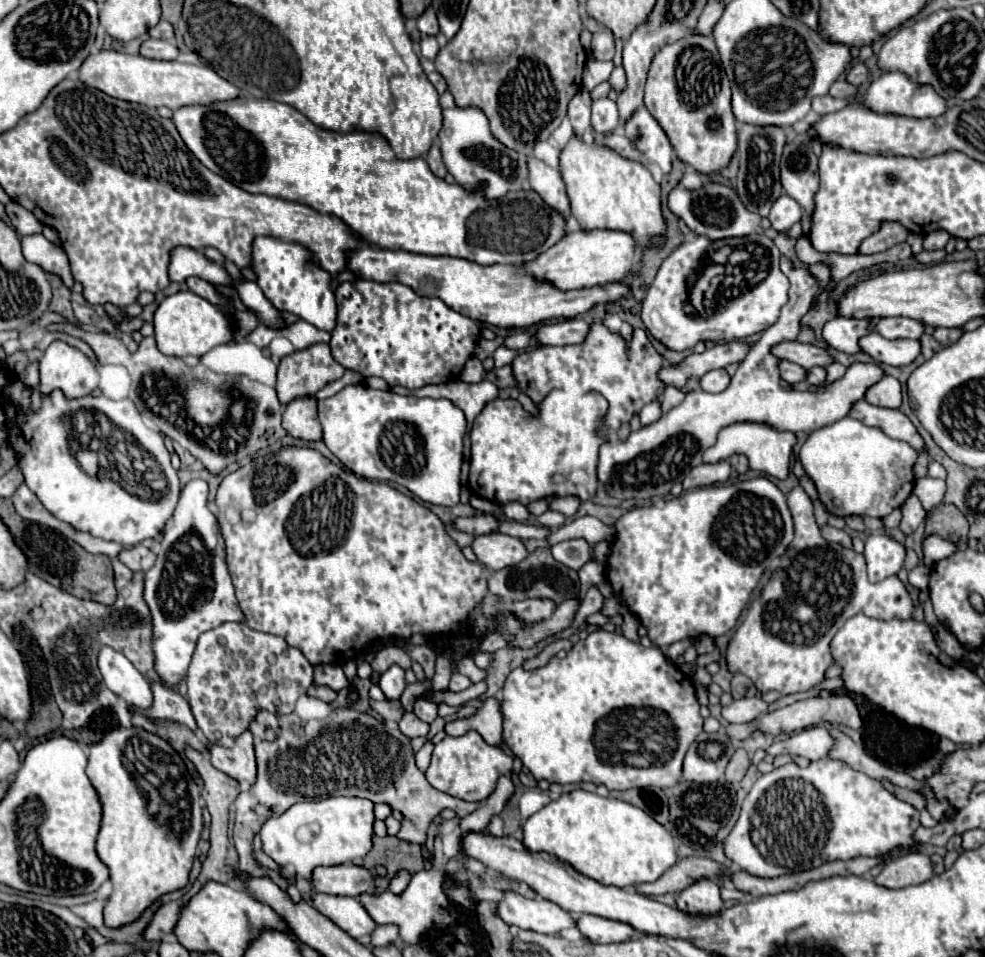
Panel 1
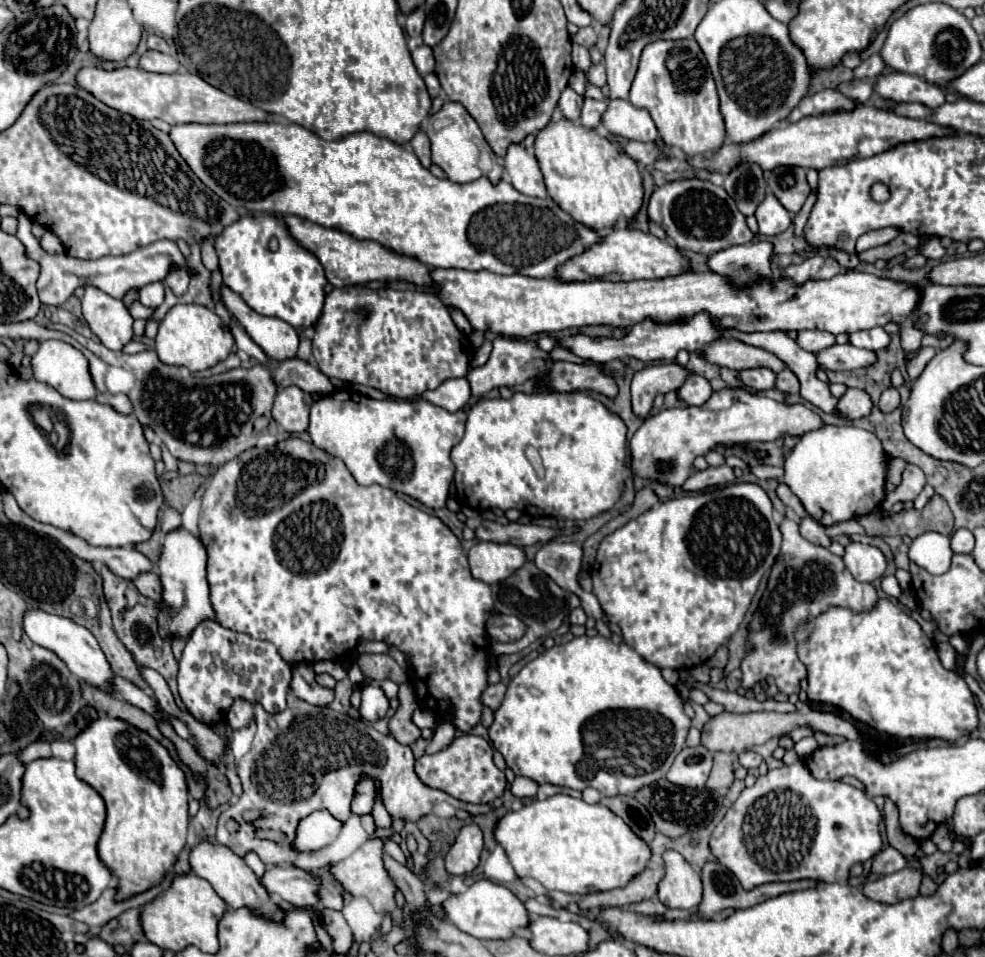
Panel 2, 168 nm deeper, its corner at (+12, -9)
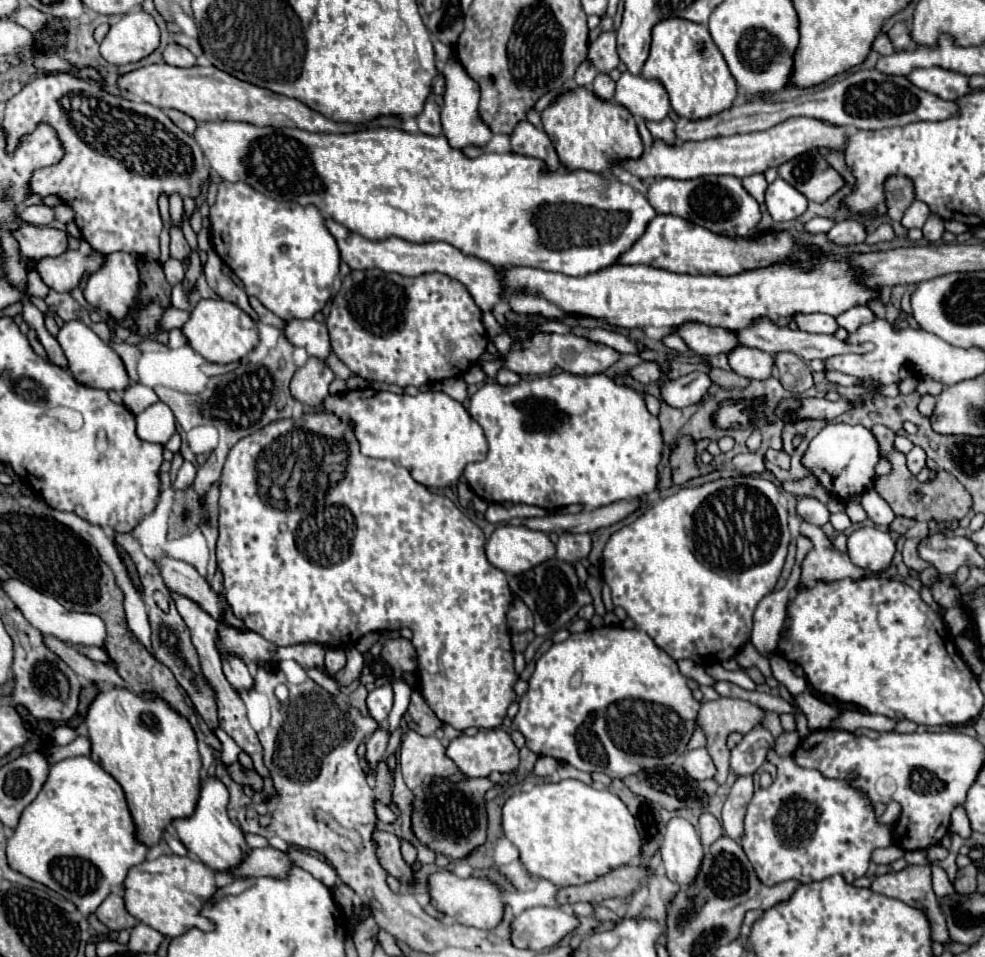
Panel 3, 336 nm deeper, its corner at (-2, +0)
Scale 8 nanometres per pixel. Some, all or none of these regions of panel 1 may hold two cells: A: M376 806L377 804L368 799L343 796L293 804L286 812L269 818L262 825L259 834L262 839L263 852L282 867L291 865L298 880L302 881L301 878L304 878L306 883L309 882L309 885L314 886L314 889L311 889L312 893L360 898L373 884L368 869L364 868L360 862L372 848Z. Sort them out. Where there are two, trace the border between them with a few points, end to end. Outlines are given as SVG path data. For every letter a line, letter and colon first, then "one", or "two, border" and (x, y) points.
A: two, border (360, 863), (318, 865), (309, 875), (309, 882)

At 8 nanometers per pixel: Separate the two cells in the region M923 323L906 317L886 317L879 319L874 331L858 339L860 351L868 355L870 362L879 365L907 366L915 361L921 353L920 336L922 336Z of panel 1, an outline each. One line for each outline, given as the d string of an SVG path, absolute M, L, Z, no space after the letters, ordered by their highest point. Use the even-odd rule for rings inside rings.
M886 317L879 319L875 326L876 333L883 338L920 339L924 330L923 323L906 317Z
M875 330L859 338L858 344L860 351L868 355L870 362L879 365L907 366L921 353L919 339L886 339Z

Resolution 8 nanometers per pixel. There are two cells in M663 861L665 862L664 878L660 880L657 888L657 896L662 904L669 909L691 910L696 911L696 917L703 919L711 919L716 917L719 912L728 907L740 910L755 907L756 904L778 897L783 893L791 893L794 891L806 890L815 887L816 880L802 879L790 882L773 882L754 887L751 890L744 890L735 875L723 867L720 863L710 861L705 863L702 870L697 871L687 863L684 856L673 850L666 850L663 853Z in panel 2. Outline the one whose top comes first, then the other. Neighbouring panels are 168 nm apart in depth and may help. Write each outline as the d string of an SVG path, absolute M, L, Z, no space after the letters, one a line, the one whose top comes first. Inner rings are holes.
M666 850L663 855L666 871L657 888L659 901L667 910L696 911L703 899L700 871L692 868L679 852Z
M715 861L705 863L702 870L700 870L700 874L701 882L703 883L703 899L701 900L701 903L697 905L696 917L703 919L716 917L719 912L728 907L735 910L749 909L750 907L755 907L758 903L766 901L766 899L771 899L771 897L778 897L778 895L782 895L783 893L810 889L817 884L816 880L802 879L790 882L766 883L746 891L727 867L723 867L720 863Z

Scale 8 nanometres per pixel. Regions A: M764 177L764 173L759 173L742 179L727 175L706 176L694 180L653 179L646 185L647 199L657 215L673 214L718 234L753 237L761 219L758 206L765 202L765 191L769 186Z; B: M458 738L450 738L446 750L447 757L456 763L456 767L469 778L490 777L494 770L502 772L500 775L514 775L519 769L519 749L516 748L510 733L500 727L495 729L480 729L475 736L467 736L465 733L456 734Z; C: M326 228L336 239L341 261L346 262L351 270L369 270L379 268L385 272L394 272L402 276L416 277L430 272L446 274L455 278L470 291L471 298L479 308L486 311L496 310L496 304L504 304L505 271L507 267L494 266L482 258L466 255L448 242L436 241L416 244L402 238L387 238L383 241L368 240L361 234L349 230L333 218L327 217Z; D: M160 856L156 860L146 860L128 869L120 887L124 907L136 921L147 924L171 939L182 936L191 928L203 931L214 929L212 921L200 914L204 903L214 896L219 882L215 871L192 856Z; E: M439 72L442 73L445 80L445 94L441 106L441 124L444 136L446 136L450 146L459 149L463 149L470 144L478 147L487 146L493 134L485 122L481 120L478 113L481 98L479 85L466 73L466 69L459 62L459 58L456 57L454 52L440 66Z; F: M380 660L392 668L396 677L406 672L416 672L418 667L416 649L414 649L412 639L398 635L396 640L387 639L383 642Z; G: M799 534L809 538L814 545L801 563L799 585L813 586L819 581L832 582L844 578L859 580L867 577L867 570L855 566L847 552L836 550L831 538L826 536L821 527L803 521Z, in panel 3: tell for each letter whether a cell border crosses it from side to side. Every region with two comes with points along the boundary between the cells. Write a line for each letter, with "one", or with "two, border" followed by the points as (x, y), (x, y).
A: two, border (741, 179), (743, 187), (759, 203)
B: one
C: one
D: one
E: one
F: one
G: one

